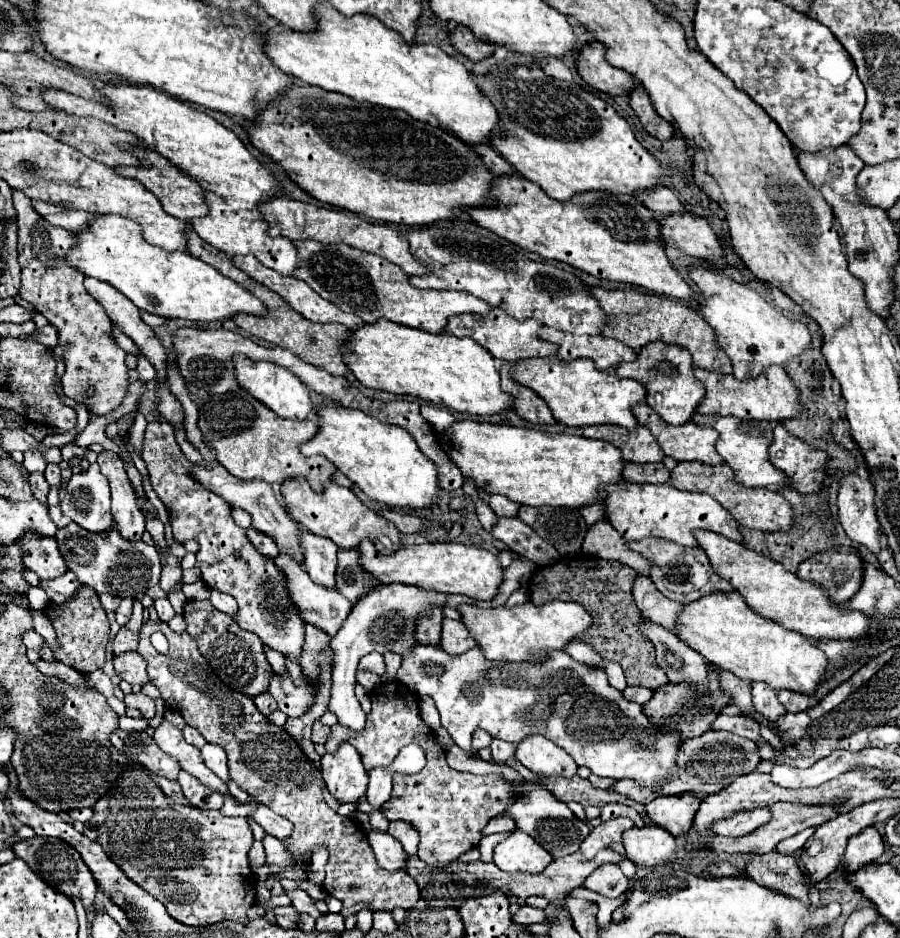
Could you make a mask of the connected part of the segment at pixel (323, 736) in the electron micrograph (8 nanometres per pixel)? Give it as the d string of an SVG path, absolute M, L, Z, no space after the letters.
M314 721L314 727L312 727L312 741L314 743L326 743L330 737L330 727L322 725L322 721Z

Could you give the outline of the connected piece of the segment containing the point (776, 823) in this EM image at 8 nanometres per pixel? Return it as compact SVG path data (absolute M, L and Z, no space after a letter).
M776 801L768 809L772 811L772 819L766 825L762 825L760 829L756 829L754 833L750 833L746 837L738 837L738 839L714 835L714 837L706 837L704 841L700 841L700 845L710 845L714 851L724 851L724 853L768 853L768 851L774 851L774 847L780 841L804 831L806 827L818 827L826 821L838 817L838 813L834 813L834 809L830 809L828 805L802 805L802 803Z

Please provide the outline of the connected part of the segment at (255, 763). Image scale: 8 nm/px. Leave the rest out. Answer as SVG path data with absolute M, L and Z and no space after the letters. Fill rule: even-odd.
M148 621L140 631L138 653L148 659L150 683L160 689L166 705L176 709L188 725L196 727L208 743L216 743L226 751L232 781L236 781L236 785L250 797L292 821L294 833L290 835L290 841L284 841L284 847L292 855L294 863L304 859L308 853L312 855L318 847L328 849L330 859L326 863L326 879L322 883L328 895L340 899L344 907L360 905L370 911L392 911L396 907L408 911L416 905L420 893L414 879L410 879L406 871L386 871L376 863L368 839L358 823L350 817L340 817L326 805L322 797L322 791L326 789L322 773L308 757L304 757L298 741L288 735L284 727L270 723L250 697L226 687L210 669L190 635L178 635L166 623ZM154 631L162 631L166 635L170 643L170 651L166 655L160 655L150 645L150 633ZM352 883L358 885L358 891L350 891Z

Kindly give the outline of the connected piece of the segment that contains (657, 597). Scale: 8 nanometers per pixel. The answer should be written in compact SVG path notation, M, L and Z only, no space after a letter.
M638 575L634 581L634 599L638 609L642 611L642 615L650 621L654 621L656 625L662 625L664 629L670 629L672 633L676 633L678 627L678 617L684 609L682 603L670 601L666 599L650 581L650 577L642 577Z

